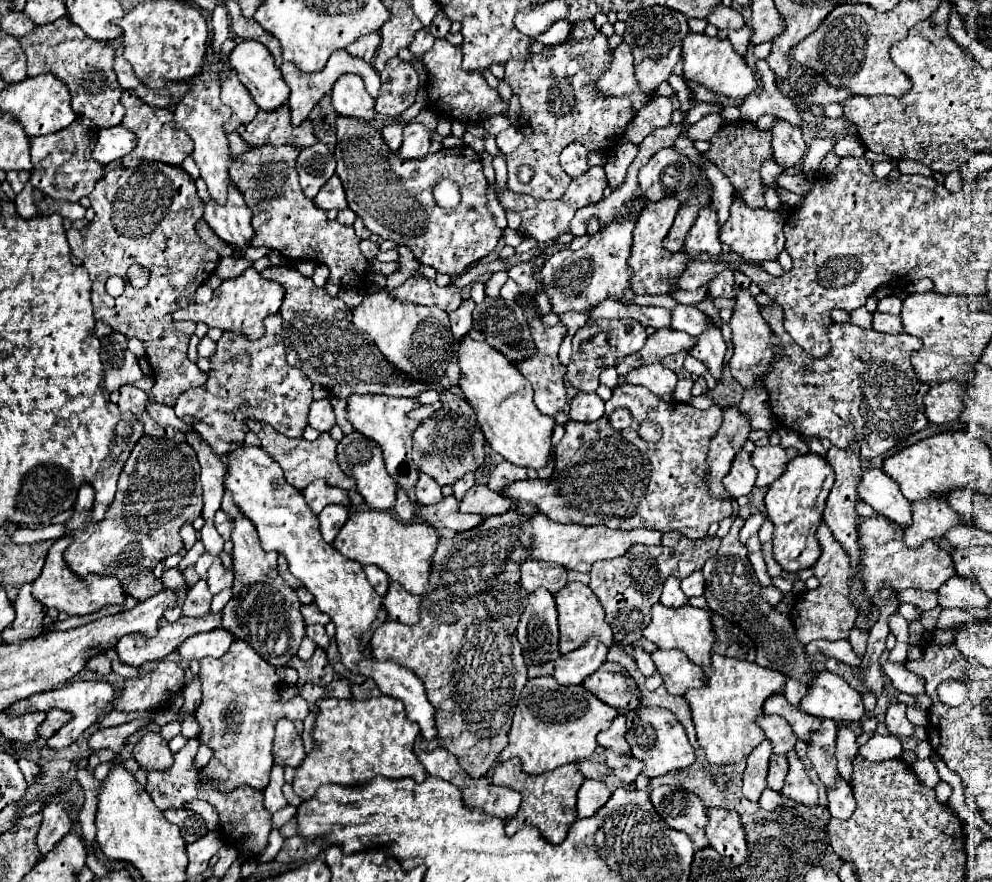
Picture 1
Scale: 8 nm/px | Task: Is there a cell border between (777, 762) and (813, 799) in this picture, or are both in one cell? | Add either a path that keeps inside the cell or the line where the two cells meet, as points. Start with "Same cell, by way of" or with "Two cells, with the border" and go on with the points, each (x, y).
Two cells, with the border (781, 792), (784, 787), (785, 779), (788, 775), (787, 756)

